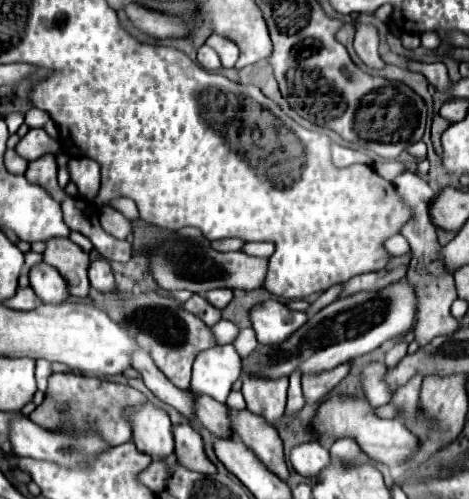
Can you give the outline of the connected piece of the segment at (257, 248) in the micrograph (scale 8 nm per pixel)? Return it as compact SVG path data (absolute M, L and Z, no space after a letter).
M247 242L243 246L245 254L251 256L261 256L261 258L269 258L275 252L275 244L273 242Z

